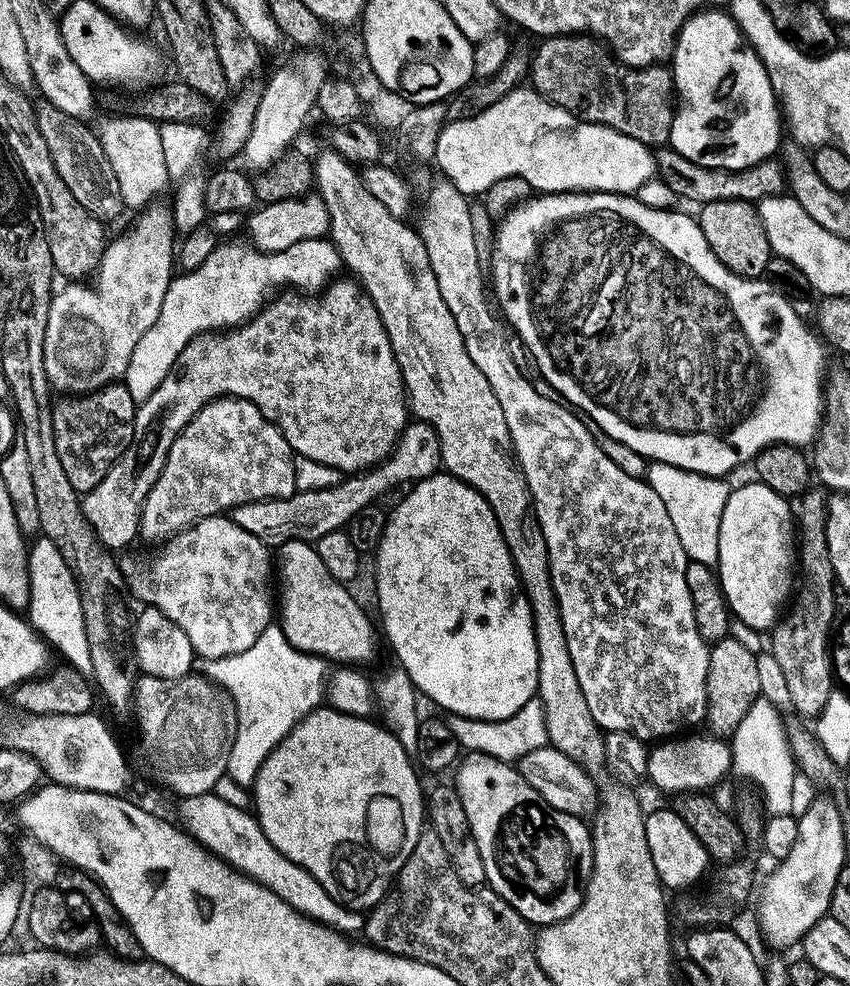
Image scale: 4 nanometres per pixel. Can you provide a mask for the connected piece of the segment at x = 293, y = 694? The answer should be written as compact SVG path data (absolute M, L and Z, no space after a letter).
M273 622L258 634L258 642L250 646L250 650L242 650L238 654L230 654L222 658L206 660L197 659L194 664L195 671L205 676L234 698L238 726L234 746L230 746L230 758L228 759L227 779L233 780L240 788L251 789L255 782L259 768L266 762L267 756L282 742L300 720L310 715L312 711L321 707L325 699L326 683L325 661L319 656L312 656L302 650L295 649L287 641L279 623Z

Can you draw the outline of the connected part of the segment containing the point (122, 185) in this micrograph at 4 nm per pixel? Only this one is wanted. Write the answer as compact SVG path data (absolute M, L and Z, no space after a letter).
M110 116L98 128L100 145L106 152L110 166L118 178L119 189L127 209L142 210L152 204L170 182L168 166L160 139L161 132L157 123L136 116Z

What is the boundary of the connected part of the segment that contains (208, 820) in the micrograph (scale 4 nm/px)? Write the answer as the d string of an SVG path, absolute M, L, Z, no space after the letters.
M210 791L186 796L179 801L180 816L184 820L182 826L189 835L209 852L215 853L220 860L227 861L236 871L274 890L274 894L278 894L282 902L294 906L303 916L309 916L319 924L325 924L328 928L335 928L345 934L363 933L366 919L363 911L356 911L336 902L315 880L314 874L298 862L291 861L266 838L262 826L249 809L247 812L246 809L231 804L226 797L216 795L215 791Z

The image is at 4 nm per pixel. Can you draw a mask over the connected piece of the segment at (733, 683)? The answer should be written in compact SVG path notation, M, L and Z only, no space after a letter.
M731 634L715 641L708 649L708 673L706 674L706 698L708 714L706 728L717 738L731 737L751 703L760 696L757 677L757 653L746 650Z

